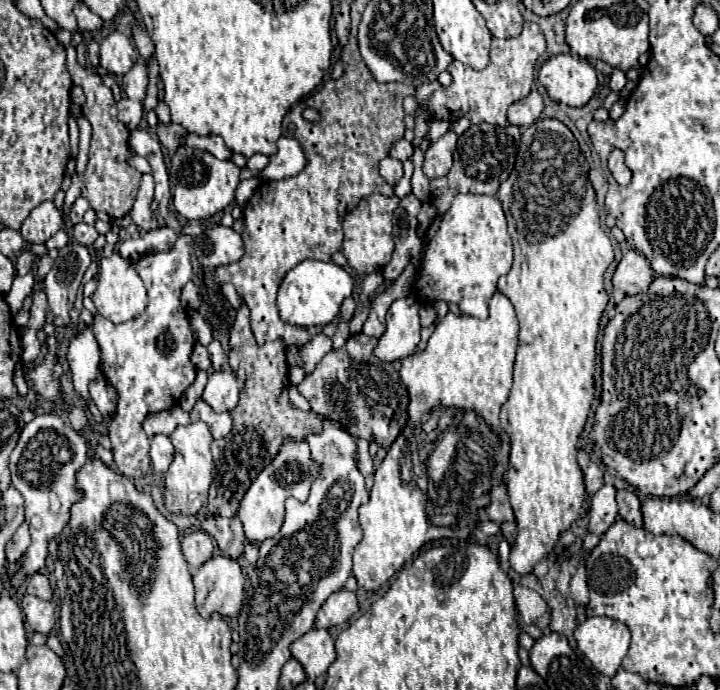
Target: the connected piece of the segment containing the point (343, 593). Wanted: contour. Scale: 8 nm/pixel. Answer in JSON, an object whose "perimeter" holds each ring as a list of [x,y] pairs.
{"perimeter":[[[340,589],[336,593],[332,593],[326,603],[322,605],[322,609],[318,611],[316,617],[316,625],[314,627],[336,627],[346,623],[354,613],[358,613],[358,599],[354,591],[348,589]]]}

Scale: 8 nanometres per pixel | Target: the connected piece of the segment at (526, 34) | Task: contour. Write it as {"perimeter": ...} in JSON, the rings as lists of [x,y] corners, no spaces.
{"perimeter":[[[524,21],[522,33],[518,37],[512,37],[512,39],[494,37],[490,65],[486,69],[476,71],[462,65],[460,61],[452,61],[448,65],[448,71],[454,77],[452,85],[440,91],[432,91],[432,95],[426,101],[422,101],[418,109],[442,121],[456,121],[458,117],[468,117],[474,125],[490,123],[490,125],[504,127],[508,123],[506,109],[514,101],[524,99],[530,93],[530,87],[534,83],[534,65],[544,51],[546,51],[546,41],[540,27],[532,21]]]}

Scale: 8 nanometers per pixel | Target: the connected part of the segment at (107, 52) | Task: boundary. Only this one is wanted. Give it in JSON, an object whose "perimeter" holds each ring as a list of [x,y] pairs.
{"perimeter":[[[118,31],[110,33],[102,43],[100,43],[100,67],[104,67],[112,75],[124,75],[132,69],[134,47],[130,39]]]}

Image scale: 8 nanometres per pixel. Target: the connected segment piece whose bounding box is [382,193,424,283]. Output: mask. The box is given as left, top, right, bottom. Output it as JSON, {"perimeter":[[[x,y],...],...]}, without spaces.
{"perimeter":[[[410,193],[400,199],[400,205],[392,213],[392,225],[394,225],[392,237],[396,247],[394,247],[390,263],[382,271],[386,283],[394,281],[402,273],[402,269],[408,265],[408,261],[412,257],[420,257],[420,251],[424,251],[424,245],[416,235],[418,211],[420,211],[420,201]]]}

